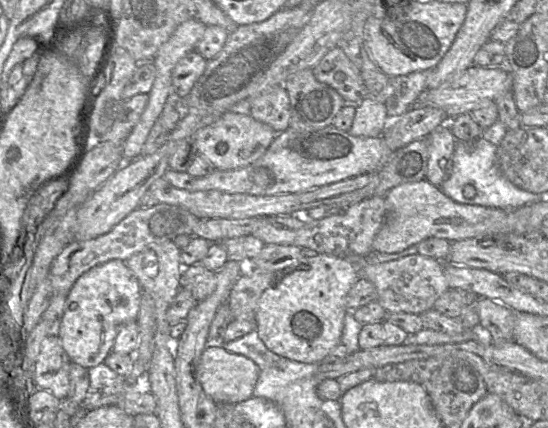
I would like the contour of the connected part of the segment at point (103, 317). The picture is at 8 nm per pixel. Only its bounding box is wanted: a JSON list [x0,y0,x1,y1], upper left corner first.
[58,259,142,369]

